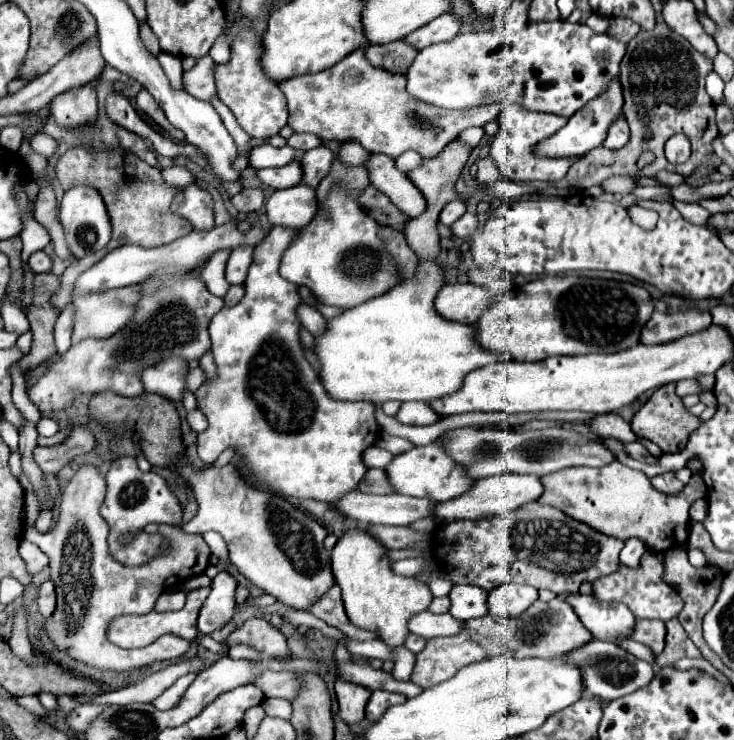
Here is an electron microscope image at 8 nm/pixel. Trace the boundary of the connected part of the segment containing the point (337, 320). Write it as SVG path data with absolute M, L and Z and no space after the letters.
M420 260L412 278L394 286L390 292L368 300L356 308L350 308L326 322L326 330L314 338L314 354L320 364L320 382L334 400L374 402L386 400L434 400L456 392L462 378L476 368L508 360L502 354L486 352L474 342L474 330L466 324L448 322L434 310L434 296L444 286L444 270L432 260Z

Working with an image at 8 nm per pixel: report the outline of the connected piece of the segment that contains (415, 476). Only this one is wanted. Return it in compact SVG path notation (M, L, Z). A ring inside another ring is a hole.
M432 442L430 446L422 446L422 448L412 448L404 454L394 456L392 462L384 470L386 470L388 482L396 494L414 496L414 498L432 498L434 502L444 502L448 498L456 498L474 484L474 480L464 478L462 466L458 466L442 450L442 446L438 442ZM416 492L426 492L426 494L416 494ZM430 492L452 492L452 494L430 494Z

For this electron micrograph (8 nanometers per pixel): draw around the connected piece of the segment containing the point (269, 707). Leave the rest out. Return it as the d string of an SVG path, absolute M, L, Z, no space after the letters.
M264 700L262 702L264 710L268 716L276 716L276 718L284 718L284 720L290 720L290 714L292 714L292 706L288 700Z

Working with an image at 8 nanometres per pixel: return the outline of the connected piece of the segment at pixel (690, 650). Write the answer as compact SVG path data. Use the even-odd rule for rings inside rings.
M672 618L666 622L666 648L662 654L656 656L656 666L674 666L676 660L680 658L700 658L700 650L694 646L694 642L686 636L684 628L680 626L678 618Z

